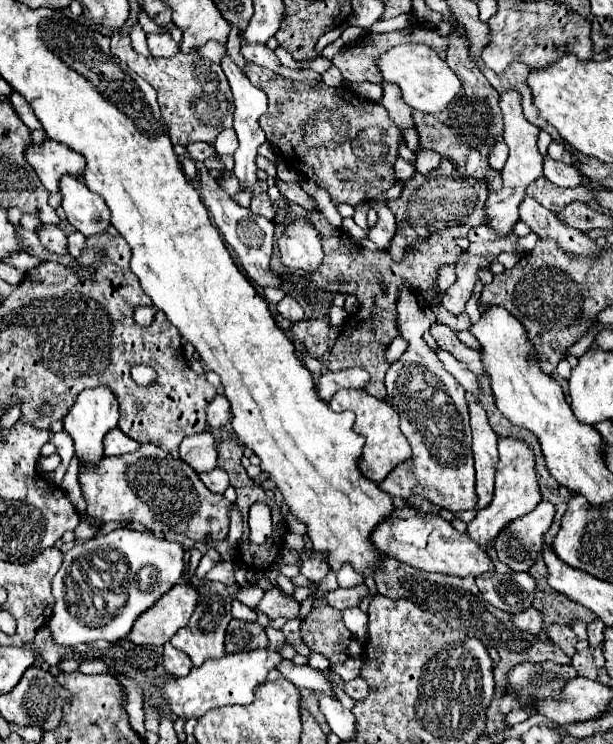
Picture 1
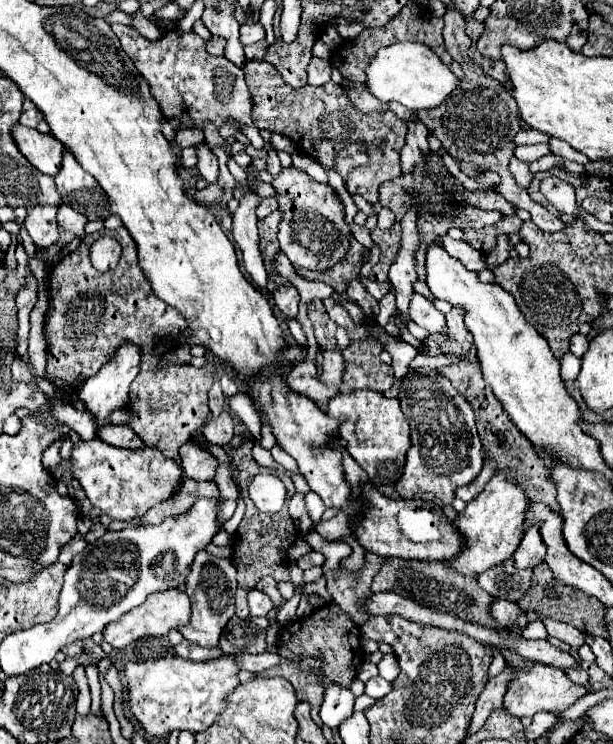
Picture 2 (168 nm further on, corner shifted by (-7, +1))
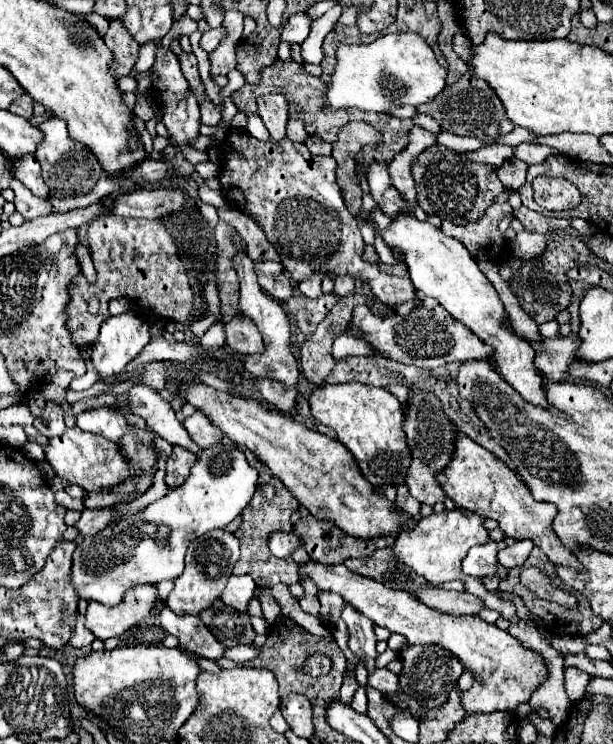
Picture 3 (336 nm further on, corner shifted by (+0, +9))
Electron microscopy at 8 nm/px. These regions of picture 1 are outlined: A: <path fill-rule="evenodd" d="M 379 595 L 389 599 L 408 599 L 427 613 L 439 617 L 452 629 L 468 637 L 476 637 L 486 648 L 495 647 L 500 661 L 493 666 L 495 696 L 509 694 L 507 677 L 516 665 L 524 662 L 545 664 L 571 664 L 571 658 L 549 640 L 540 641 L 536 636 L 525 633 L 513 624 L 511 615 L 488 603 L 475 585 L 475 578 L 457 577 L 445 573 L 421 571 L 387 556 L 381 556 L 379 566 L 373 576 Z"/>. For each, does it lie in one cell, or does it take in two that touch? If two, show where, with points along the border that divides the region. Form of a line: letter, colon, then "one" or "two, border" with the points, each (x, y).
A: one

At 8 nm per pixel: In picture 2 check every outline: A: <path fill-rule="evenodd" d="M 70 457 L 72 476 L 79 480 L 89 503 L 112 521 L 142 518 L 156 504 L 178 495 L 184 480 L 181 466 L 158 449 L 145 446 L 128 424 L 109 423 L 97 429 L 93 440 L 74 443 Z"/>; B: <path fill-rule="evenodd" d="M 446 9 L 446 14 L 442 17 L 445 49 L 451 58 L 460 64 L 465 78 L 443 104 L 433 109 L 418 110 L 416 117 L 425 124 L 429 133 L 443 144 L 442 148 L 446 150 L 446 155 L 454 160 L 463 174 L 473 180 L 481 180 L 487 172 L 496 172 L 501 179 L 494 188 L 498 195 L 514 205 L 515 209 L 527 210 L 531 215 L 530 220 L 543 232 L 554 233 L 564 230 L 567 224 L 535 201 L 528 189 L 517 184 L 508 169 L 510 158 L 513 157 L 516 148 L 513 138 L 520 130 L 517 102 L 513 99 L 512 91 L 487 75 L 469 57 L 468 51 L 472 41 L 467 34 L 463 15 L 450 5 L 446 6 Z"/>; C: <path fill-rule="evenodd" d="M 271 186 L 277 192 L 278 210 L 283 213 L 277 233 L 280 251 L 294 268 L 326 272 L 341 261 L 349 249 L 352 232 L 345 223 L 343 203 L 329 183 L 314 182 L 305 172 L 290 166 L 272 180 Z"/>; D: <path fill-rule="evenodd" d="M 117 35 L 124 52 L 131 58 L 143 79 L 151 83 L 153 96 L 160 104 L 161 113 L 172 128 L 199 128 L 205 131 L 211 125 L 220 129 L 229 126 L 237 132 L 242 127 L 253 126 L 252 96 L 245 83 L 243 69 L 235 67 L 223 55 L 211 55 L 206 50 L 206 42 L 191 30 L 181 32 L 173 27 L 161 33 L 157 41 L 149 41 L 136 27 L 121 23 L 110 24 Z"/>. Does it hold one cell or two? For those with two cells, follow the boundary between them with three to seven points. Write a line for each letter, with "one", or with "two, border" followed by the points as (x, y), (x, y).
A: two, border (96, 437), (116, 447), (144, 447)
B: one
C: one
D: one

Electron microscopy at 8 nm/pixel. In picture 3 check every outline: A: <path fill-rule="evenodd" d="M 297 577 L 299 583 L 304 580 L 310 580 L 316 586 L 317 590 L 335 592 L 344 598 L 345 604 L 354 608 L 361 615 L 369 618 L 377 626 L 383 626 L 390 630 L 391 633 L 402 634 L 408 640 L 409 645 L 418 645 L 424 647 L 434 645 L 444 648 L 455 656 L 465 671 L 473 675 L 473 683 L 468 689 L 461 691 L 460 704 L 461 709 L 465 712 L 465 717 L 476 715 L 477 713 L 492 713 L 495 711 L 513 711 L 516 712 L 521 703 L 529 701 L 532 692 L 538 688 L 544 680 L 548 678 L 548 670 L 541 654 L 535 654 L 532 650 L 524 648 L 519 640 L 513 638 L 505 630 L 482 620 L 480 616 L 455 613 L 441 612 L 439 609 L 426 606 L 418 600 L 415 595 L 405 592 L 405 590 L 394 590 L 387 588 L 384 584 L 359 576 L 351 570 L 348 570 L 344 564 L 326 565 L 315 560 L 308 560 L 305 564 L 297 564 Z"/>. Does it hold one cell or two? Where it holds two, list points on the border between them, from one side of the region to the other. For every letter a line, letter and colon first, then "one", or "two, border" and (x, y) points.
A: one

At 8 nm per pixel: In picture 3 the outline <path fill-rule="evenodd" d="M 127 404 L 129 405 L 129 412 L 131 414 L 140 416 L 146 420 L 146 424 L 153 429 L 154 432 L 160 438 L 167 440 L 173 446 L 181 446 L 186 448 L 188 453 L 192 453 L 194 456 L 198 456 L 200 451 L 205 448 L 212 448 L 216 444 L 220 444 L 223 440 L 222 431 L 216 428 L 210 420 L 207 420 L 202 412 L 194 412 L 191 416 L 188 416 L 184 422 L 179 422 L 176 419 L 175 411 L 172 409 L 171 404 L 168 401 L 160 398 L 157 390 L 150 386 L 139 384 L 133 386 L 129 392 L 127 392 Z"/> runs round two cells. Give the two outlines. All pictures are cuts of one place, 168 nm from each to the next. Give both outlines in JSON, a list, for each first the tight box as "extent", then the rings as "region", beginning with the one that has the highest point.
[{"extent":[127,384,203,456],"region":[[[143,384],[135,385],[127,392],[127,396],[128,411],[146,420],[146,424],[160,438],[167,440],[173,446],[186,448],[188,453],[194,456],[200,454],[203,449],[193,443],[183,423],[176,419],[171,404],[160,398],[155,388]]]},{"extent":[183,412,223,449],"region":[[[194,412],[183,422],[185,431],[188,432],[197,447],[205,449],[220,444],[223,440],[222,431],[207,420],[202,412]]]}]

